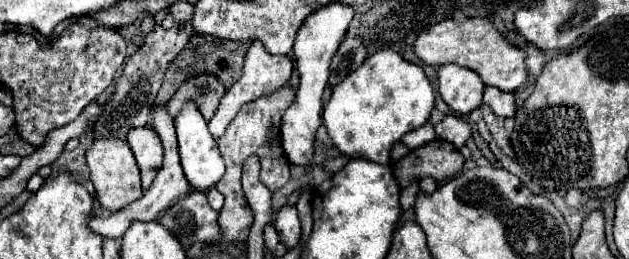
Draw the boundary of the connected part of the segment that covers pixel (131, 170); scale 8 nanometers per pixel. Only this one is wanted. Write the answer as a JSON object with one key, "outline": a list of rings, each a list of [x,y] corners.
{"outline":[[[96,138],[88,150],[88,168],[90,168],[92,184],[96,188],[96,198],[110,212],[122,210],[124,206],[128,206],[130,202],[134,202],[142,196],[140,170],[136,166],[136,160],[134,160],[130,146],[124,140]]]}

